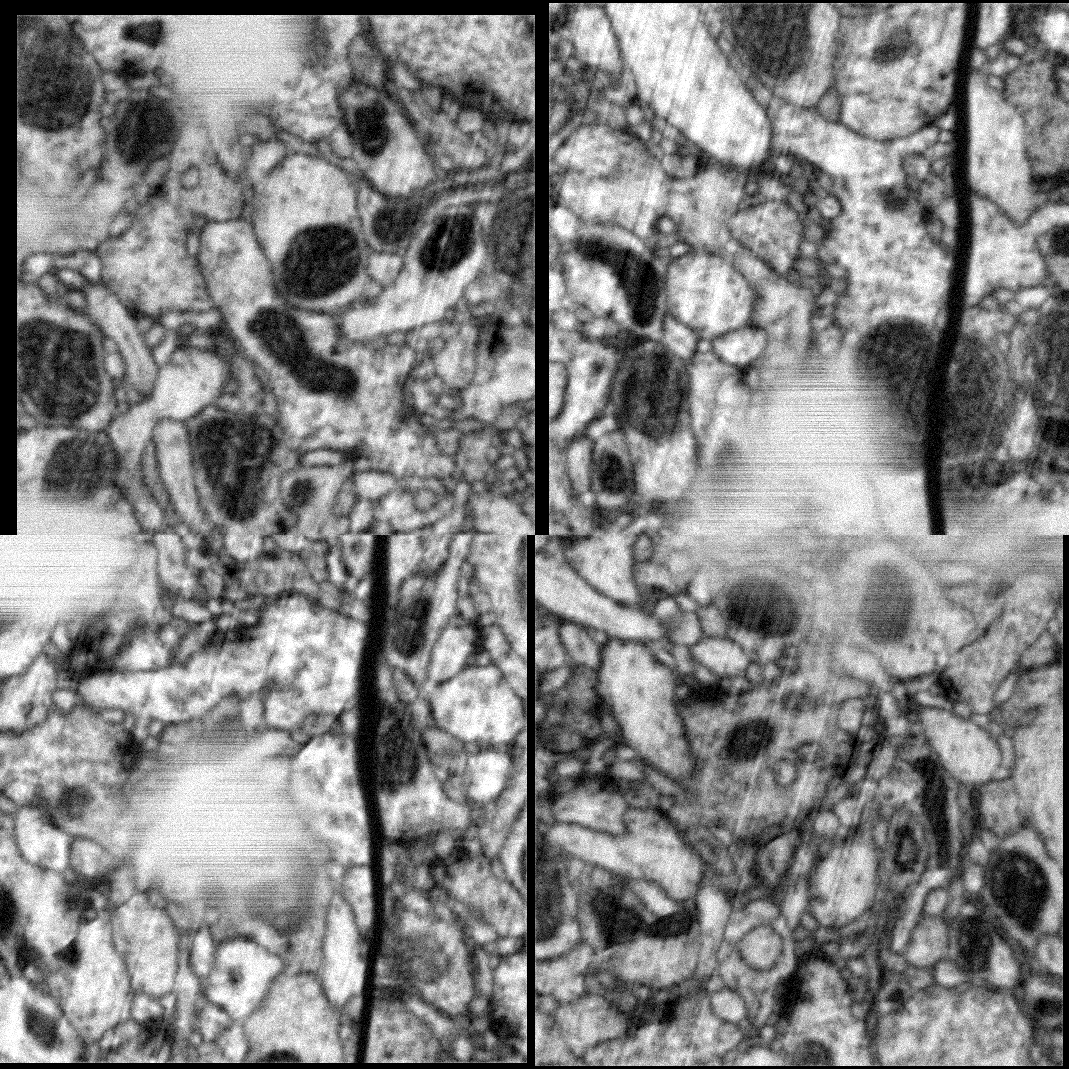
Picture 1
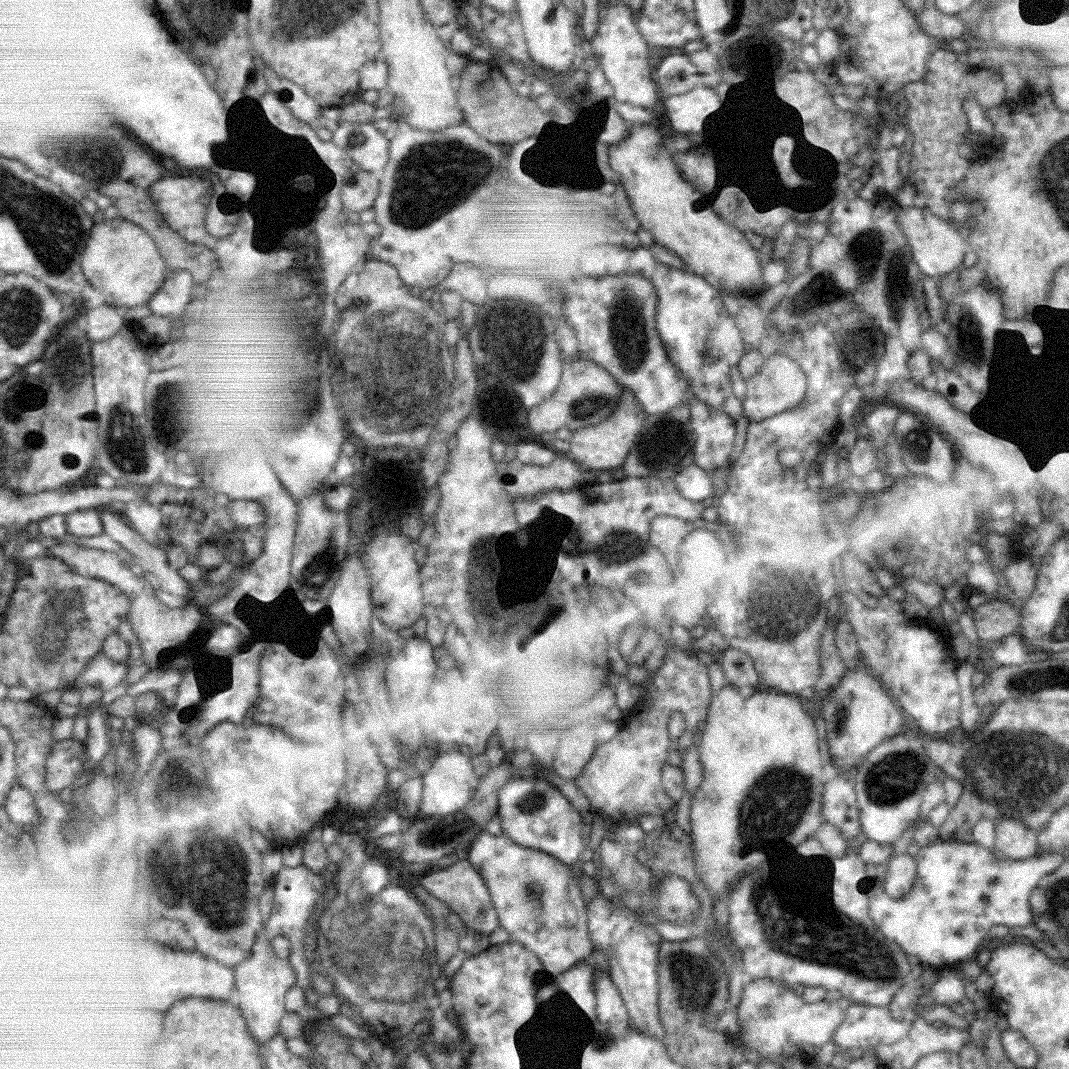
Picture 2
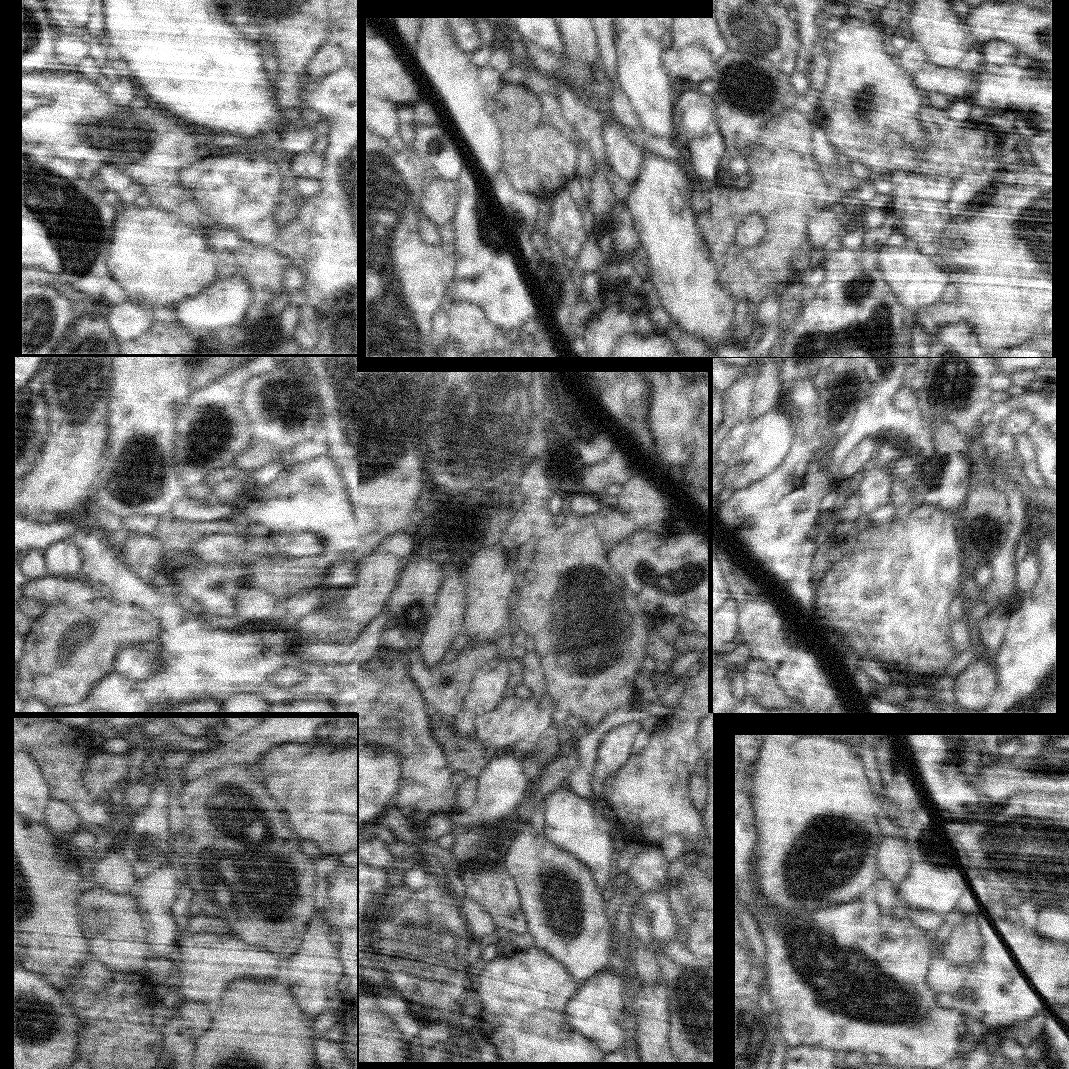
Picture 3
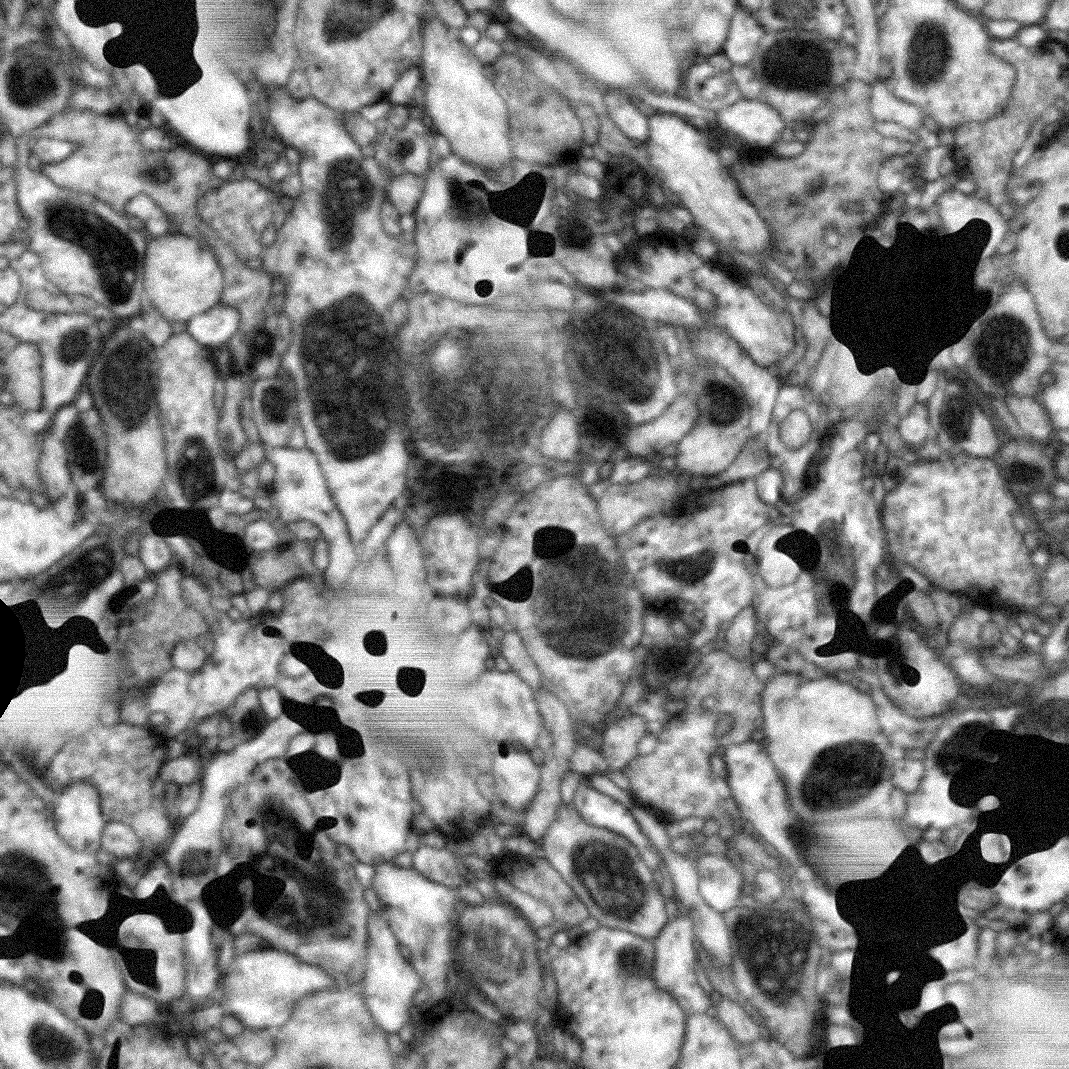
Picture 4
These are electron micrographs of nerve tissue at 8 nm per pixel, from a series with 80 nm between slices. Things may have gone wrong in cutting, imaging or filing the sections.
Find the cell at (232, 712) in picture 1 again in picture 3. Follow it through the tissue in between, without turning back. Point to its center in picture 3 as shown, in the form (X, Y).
(202, 722)

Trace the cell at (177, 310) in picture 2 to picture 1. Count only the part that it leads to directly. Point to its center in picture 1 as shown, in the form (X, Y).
(741, 348)

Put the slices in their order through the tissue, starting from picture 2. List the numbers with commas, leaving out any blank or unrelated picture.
2, 3, 4, 1

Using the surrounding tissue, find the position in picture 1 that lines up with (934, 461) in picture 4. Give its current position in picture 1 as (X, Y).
(944, 990)

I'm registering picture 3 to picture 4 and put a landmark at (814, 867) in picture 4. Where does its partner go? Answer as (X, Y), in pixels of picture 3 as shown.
(787, 952)

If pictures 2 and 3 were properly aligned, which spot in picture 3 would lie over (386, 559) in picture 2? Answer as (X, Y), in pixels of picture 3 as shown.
(485, 587)

